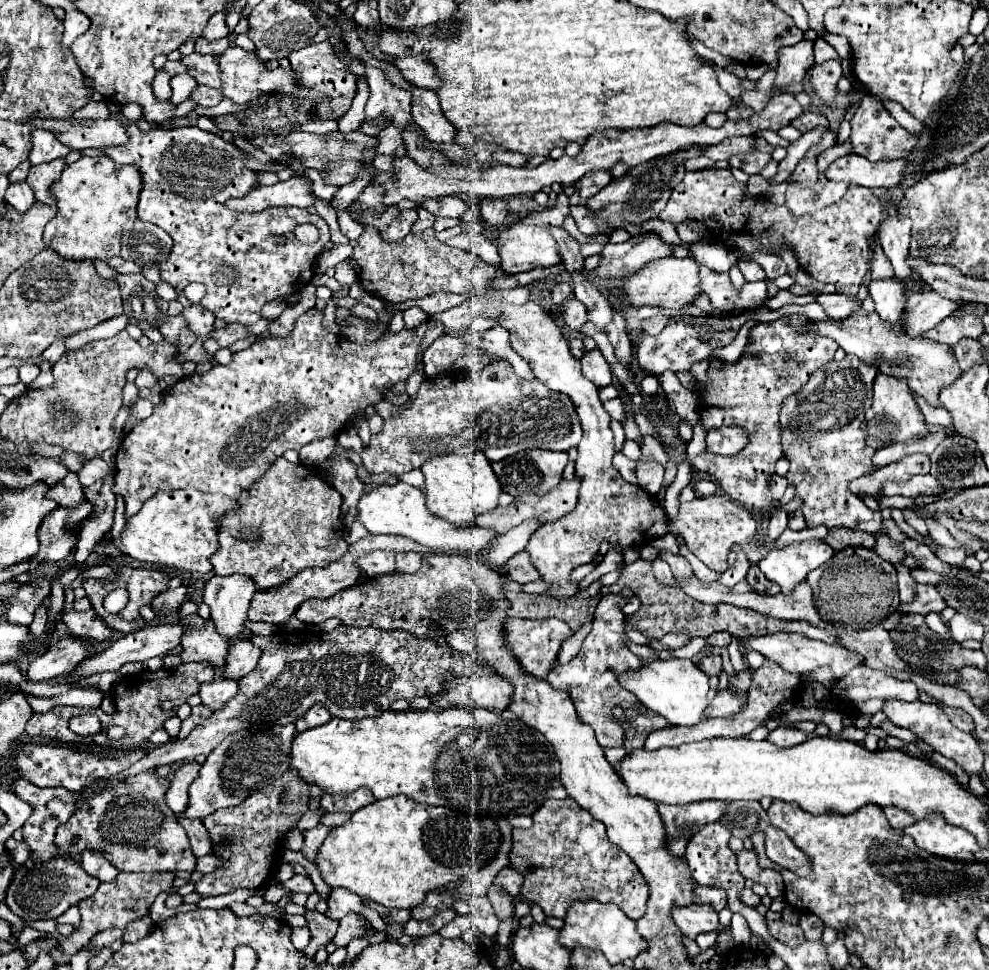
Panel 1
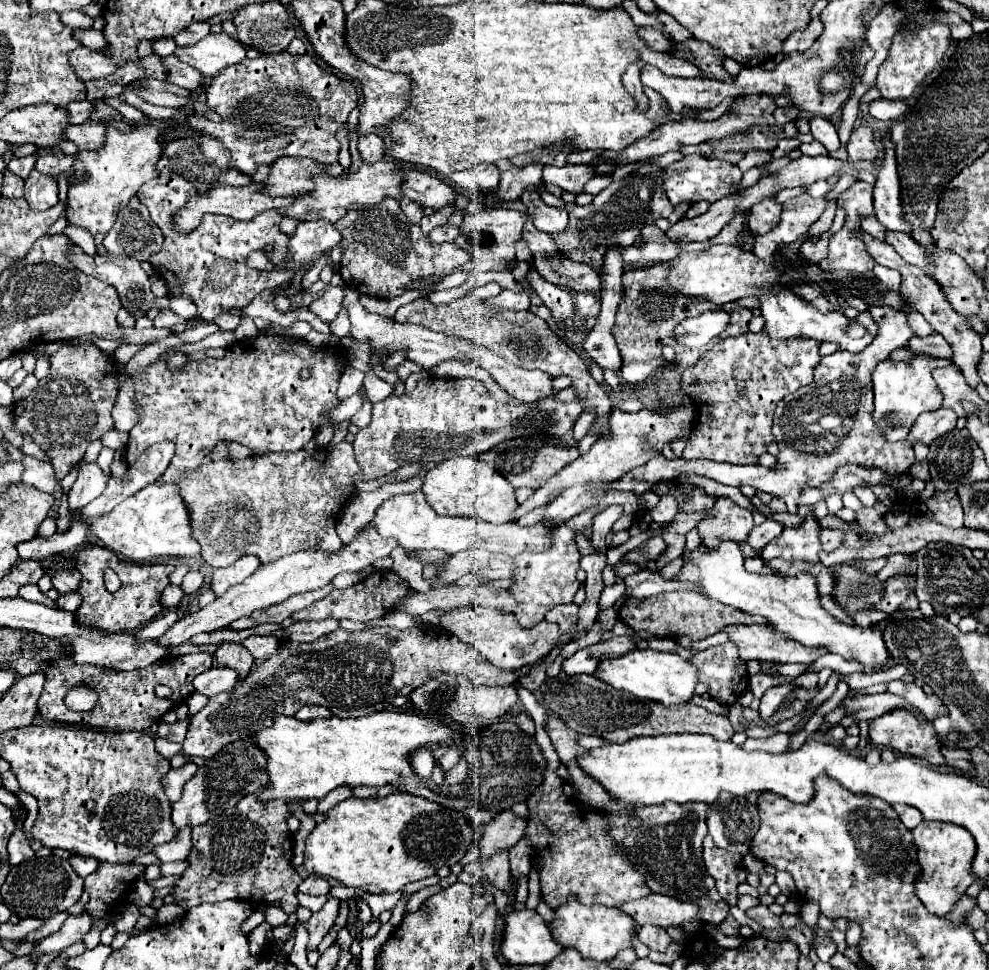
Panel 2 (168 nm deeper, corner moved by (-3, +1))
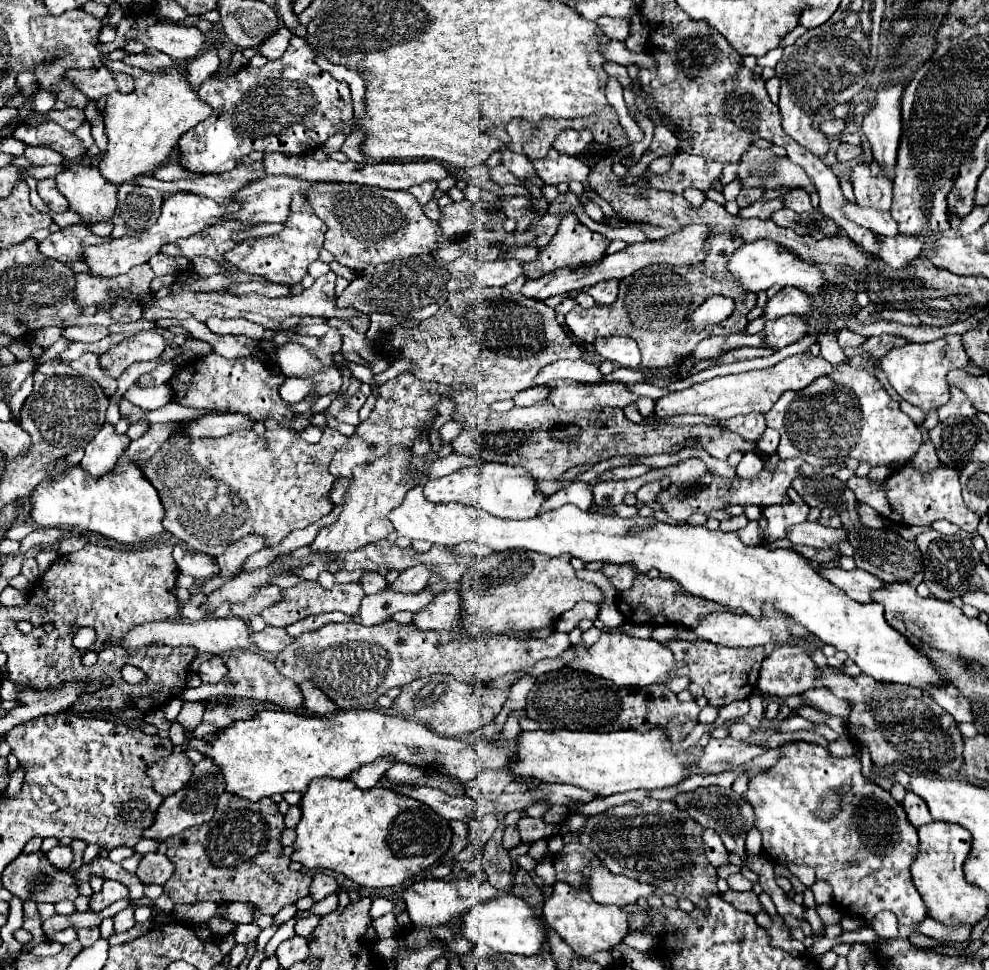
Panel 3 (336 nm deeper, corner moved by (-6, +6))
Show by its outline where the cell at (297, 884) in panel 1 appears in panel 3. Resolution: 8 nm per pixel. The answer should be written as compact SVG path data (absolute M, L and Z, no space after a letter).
M316 873L312 877L312 885L310 885L310 897L314 901L320 901L324 897L328 897L330 893L336 893L338 891L338 883L334 877L326 875L326 873Z

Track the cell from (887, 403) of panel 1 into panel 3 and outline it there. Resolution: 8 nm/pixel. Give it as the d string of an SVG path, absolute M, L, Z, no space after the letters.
M944 335L942 339L936 339L932 343L910 343L888 351L880 361L880 369L884 371L888 383L900 395L900 399L920 407L928 415L928 411L940 409L950 399L950 391L944 381L946 373L950 369L966 367L968 363L970 361L960 335Z

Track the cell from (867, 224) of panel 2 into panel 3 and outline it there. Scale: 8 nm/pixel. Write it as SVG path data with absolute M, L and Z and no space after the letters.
M856 165L850 173L856 205L888 211L892 203L892 183L886 177L874 177L868 165Z

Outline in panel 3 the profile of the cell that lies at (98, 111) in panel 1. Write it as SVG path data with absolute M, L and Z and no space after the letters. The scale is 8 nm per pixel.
M68 107L64 111L48 111L46 113L52 121L56 121L58 125L64 125L66 131L74 131L86 117L84 117L84 111L82 109L76 109L76 107Z

